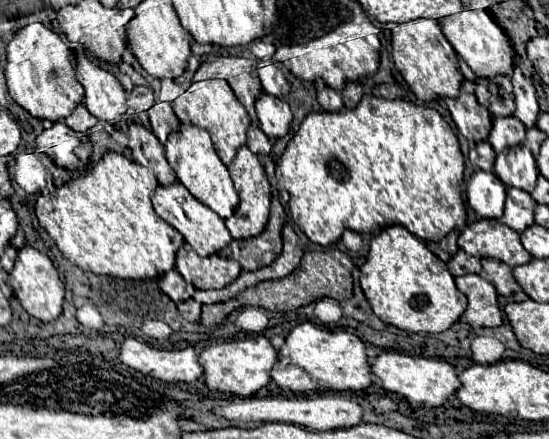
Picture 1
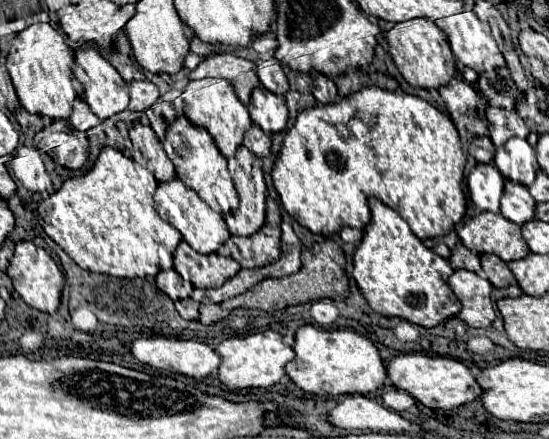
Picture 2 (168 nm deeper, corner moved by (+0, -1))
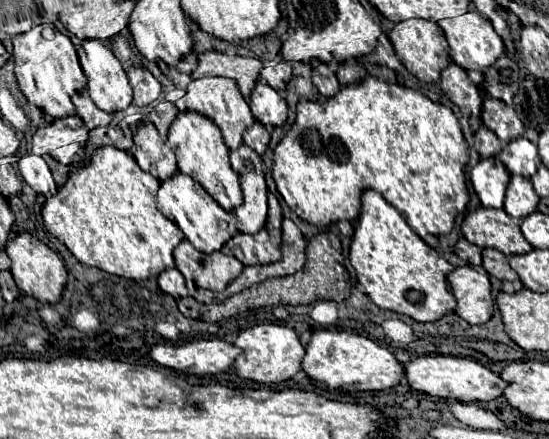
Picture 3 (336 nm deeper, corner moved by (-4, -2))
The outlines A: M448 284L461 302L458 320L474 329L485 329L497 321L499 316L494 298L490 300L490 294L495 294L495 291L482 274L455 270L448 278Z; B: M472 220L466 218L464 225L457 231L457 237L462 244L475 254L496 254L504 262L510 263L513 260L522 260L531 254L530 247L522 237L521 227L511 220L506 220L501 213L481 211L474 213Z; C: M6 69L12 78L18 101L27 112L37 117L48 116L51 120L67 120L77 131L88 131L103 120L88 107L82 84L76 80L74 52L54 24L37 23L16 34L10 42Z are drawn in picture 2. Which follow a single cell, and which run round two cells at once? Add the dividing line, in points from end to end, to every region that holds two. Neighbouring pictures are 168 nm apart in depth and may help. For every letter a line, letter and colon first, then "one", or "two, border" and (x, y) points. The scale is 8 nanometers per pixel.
A: one
B: one
C: two, border (83, 98), (80, 96), (72, 104), (71, 113), (67, 121)

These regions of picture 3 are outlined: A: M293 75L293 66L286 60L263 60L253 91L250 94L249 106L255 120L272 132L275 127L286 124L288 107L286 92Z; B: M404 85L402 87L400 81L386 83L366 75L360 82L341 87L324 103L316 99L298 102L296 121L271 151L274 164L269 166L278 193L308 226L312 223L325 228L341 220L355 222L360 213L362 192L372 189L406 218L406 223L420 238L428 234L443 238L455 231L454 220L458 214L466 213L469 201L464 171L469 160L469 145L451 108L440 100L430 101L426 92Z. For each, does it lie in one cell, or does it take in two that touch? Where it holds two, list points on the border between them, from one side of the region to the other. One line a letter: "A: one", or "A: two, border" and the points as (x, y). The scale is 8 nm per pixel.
A: two, border (260, 79), (273, 87), (285, 95)
B: one

